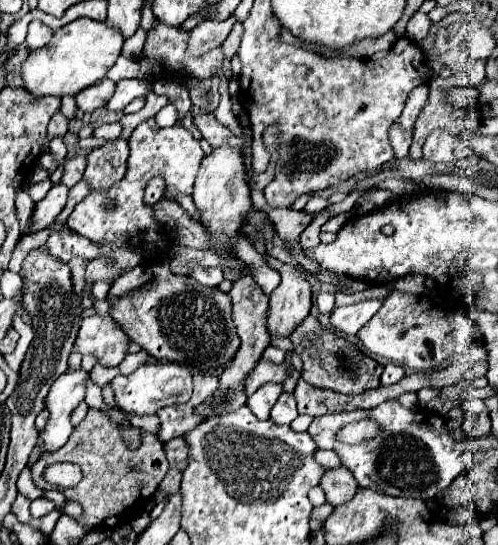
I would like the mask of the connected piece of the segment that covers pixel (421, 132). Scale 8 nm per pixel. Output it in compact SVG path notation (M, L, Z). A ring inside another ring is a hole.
M430 89L428 101L424 109L420 111L416 125L414 125L414 137L410 145L410 159L420 159L422 157L422 145L426 137L434 129L446 129L454 135L458 135L465 130L472 131L482 125L482 119L470 119L474 113L472 107L466 109L456 109L448 103L448 89Z

